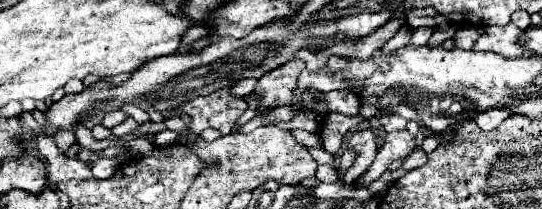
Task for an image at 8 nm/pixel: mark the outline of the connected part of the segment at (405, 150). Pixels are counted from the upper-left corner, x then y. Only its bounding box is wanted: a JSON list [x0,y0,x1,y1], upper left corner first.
[356,129,414,187]

